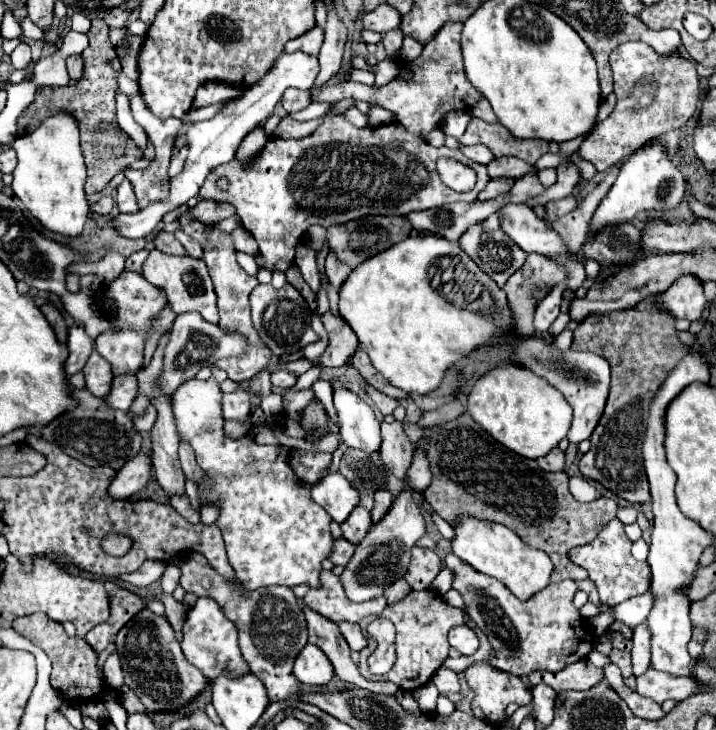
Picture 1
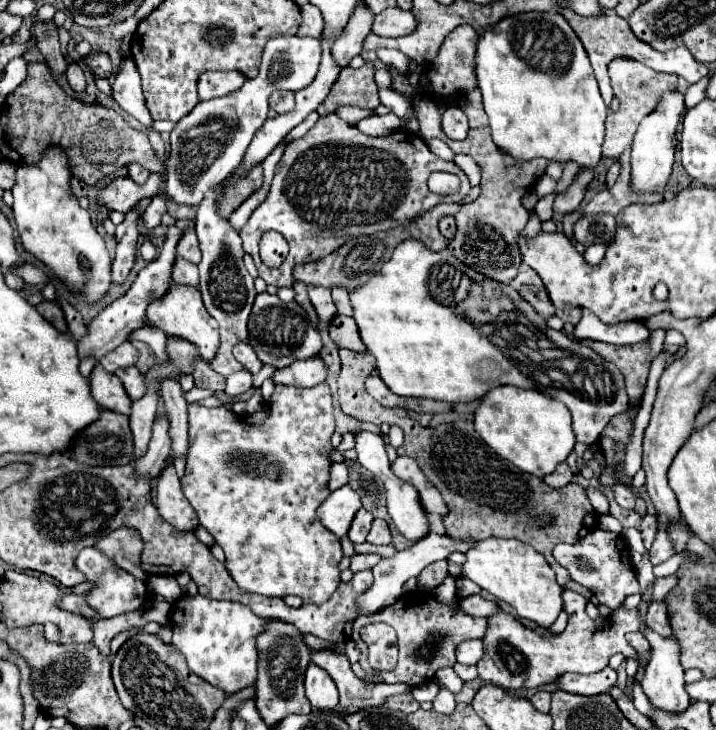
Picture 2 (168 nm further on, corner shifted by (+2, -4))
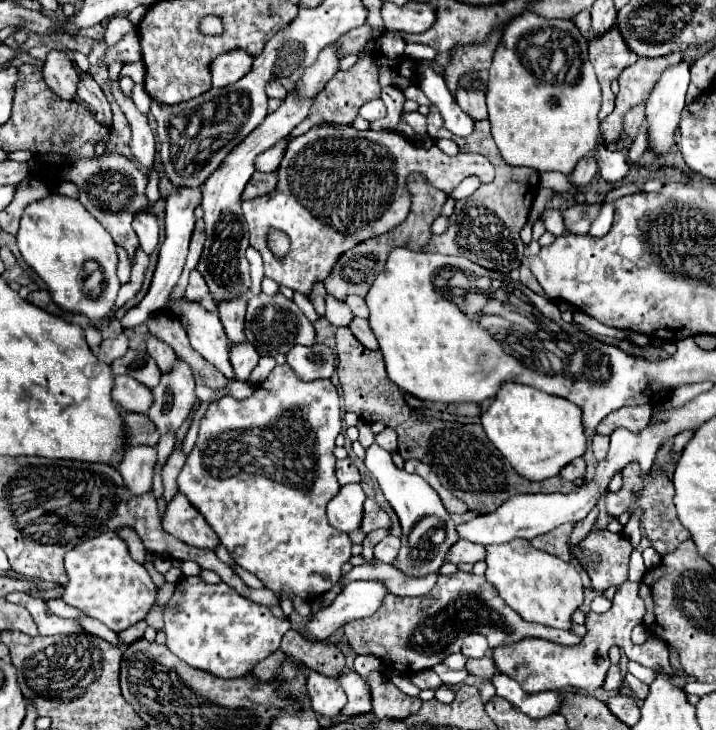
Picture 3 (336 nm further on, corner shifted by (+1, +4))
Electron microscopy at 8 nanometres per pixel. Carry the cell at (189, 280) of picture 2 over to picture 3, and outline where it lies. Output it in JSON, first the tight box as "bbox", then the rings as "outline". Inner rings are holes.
{"bbox":[185,270,217,312],"outline":[[[193,270],[193,272],[189,274],[189,284],[187,284],[185,298],[193,300],[193,302],[199,302],[199,304],[205,306],[205,310],[209,310],[209,312],[217,312],[217,304],[215,304],[213,296],[211,296],[211,292],[209,292],[209,288],[207,288],[203,276],[201,276],[197,270]]]}

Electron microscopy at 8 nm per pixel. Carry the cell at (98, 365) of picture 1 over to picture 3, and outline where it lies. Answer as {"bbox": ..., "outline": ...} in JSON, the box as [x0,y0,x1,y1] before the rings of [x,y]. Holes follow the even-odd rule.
{"bbox":[111,376,153,414],"outline":[[[115,376],[113,378],[111,398],[125,412],[141,412],[141,414],[145,414],[149,410],[149,404],[153,404],[151,390],[145,388],[143,384],[139,384],[137,380],[129,378],[129,376]]]}

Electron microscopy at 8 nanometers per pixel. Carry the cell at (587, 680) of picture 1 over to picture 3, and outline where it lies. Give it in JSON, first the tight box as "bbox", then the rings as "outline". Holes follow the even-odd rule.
{"bbox":[603,664,621,690],"outline":[[[611,664],[607,676],[605,676],[605,682],[603,682],[603,690],[617,690],[621,686],[621,672],[619,672],[619,666],[617,664]]]}

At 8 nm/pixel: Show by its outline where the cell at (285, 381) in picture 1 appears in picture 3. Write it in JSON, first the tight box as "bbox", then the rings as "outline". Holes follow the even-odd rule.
{"bbox":[287,344,335,382],"outline":[[[323,344],[291,348],[291,352],[287,354],[287,364],[305,382],[319,380],[319,378],[331,378],[335,370],[335,358],[331,354],[331,348]]]}

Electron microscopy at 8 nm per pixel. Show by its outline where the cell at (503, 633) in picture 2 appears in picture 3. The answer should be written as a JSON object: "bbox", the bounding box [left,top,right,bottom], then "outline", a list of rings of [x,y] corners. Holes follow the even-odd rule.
{"bbox":[491,582,673,694],"outline":[[[625,582],[623,586],[619,586],[613,598],[613,606],[605,614],[587,612],[585,616],[587,634],[581,638],[581,644],[563,646],[563,644],[543,640],[543,638],[525,638],[513,644],[503,644],[503,646],[493,648],[491,658],[501,674],[507,674],[513,680],[517,680],[521,688],[529,694],[543,692],[543,690],[567,690],[571,686],[583,692],[593,692],[595,688],[603,684],[605,672],[611,666],[609,656],[607,656],[611,646],[623,648],[627,658],[633,662],[639,662],[641,666],[647,666],[653,670],[659,668],[659,670],[673,674],[671,664],[669,664],[667,644],[661,638],[651,636],[641,646],[631,642],[631,630],[633,626],[643,622],[643,616],[645,616],[645,602],[639,596],[639,582]]]}

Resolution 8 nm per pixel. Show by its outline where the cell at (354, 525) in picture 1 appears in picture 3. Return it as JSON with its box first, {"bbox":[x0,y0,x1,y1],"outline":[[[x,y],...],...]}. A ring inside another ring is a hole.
{"bbox":[361,500,389,532],"outline":[[[365,500],[363,506],[363,522],[361,522],[361,532],[371,532],[377,528],[389,528],[389,516],[379,508],[377,502],[373,500]]]}

